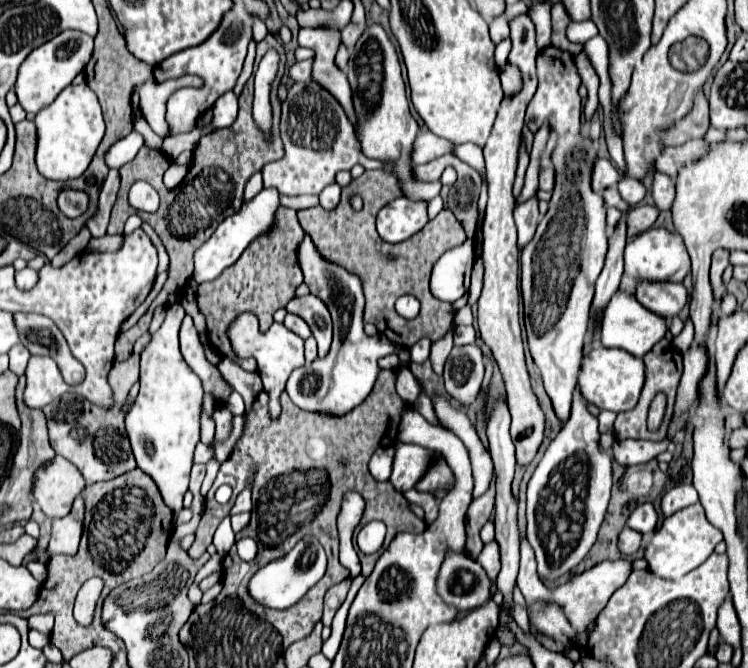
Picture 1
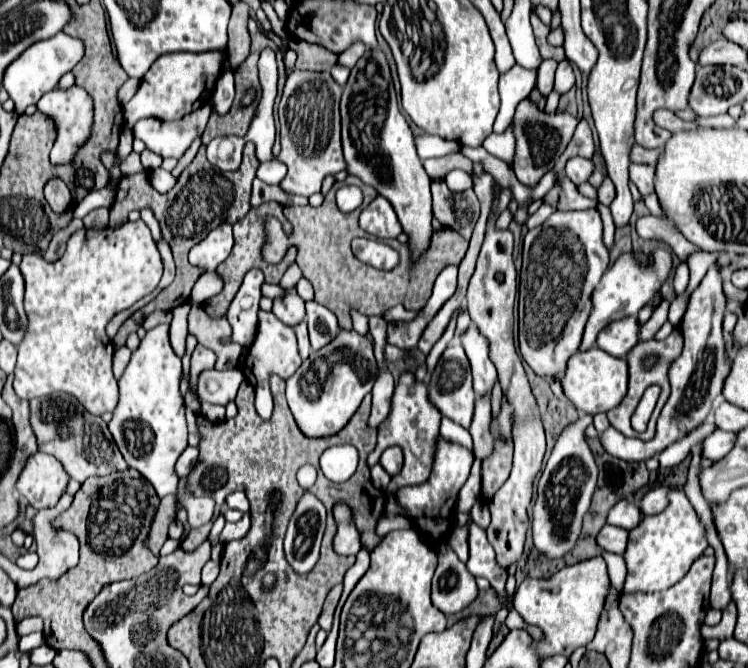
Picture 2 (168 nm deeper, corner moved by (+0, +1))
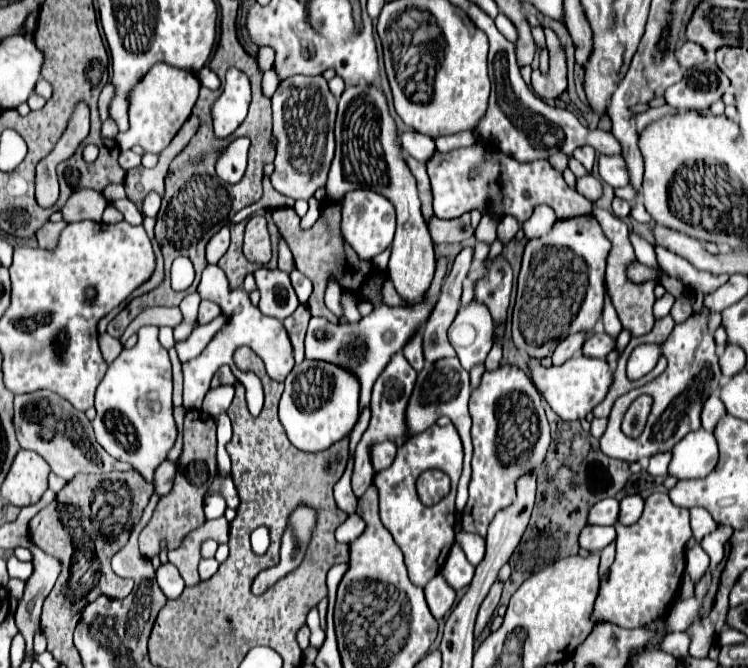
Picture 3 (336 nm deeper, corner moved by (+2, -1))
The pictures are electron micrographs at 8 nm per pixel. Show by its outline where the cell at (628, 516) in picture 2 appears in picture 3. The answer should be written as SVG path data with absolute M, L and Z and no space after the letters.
M602 499L588 511L590 525L614 525L618 519L618 501Z

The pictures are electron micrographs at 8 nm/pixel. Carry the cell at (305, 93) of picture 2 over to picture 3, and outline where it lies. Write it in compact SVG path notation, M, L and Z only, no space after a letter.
M296 75L282 81L272 95L274 135L278 139L272 185L286 197L310 199L316 189L324 187L326 175L334 157L334 117L336 99L328 89L326 79Z

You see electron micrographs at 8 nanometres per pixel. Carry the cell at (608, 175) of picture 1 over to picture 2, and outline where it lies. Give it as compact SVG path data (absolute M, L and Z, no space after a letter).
M574 157L566 163L566 177L570 177L576 185L582 185L590 179L590 175L594 173L596 165L592 159L580 159L580 157Z

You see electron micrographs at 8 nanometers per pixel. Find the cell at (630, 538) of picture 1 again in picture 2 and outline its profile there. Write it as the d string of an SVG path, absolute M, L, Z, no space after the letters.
M604 525L602 531L598 533L596 541L598 541L598 545L600 545L604 551L622 555L624 549L626 549L626 545L628 545L628 531L626 531L626 529L620 529L620 527Z

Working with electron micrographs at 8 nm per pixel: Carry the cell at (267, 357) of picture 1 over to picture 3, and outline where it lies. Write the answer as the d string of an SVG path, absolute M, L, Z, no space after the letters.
M208 265L202 273L202 281L198 285L198 293L202 299L214 301L220 309L222 315L226 317L226 323L222 325L222 329L212 337L212 341L206 345L206 349L192 361L182 365L184 371L184 409L200 409L202 399L210 387L212 375L222 367L222 365L230 365L234 377L246 387L246 401L248 401L248 411L258 417L258 413L262 411L264 405L264 393L260 391L260 379L250 373L250 371L240 371L236 369L234 361L232 361L232 353L236 347L246 345L250 347L266 365L266 373L270 375L270 379L276 381L284 381L286 375L292 371L294 367L294 355L292 355L292 345L288 339L288 333L282 325L282 321L274 319L274 317L266 317L260 313L258 307L254 307L248 299L248 293L244 291L244 287L232 289L228 287L228 279L224 275L224 271L218 265Z

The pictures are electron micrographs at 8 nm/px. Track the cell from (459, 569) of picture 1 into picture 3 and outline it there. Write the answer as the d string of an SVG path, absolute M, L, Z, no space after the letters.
M442 575L430 579L430 583L424 587L424 595L434 619L442 619L452 609L456 599L454 589L442 579Z

